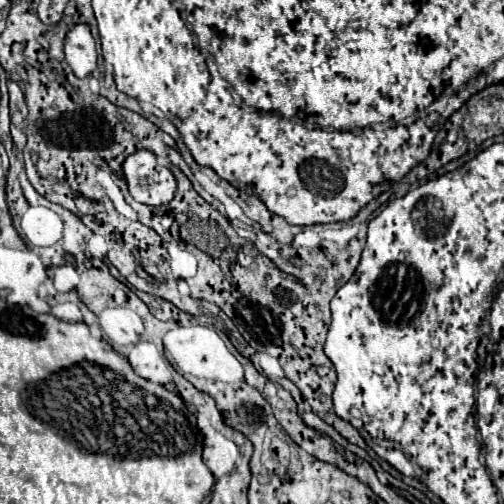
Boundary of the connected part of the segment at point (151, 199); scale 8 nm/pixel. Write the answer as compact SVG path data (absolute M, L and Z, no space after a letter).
M136 151L124 165L130 195L144 205L166 205L176 193L176 179L150 151Z

